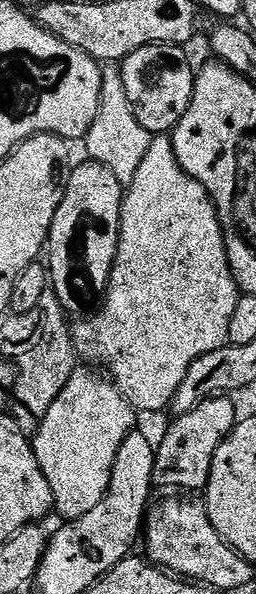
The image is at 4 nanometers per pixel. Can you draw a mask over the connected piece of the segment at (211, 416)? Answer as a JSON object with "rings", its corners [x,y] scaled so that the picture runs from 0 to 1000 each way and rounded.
{"rings":[[[891,665],[828,667],[664,712],[602,771],[598,813],[617,823],[695,822],[707,832],[770,832],[805,822],[840,764],[934,710],[926,687],[895,673],[906,672]]]}

